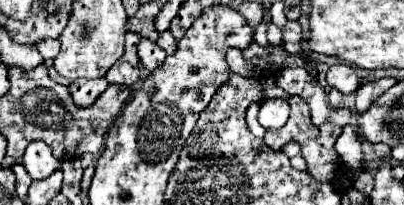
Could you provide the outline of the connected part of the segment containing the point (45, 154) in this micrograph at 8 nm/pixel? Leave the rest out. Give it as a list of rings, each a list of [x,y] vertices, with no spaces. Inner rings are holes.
[[[32,141],[22,157],[22,165],[26,167],[26,171],[30,173],[32,179],[46,179],[50,177],[50,173],[58,171],[62,167],[60,159],[56,159],[50,151],[50,147],[46,147],[46,143],[42,141]]]

